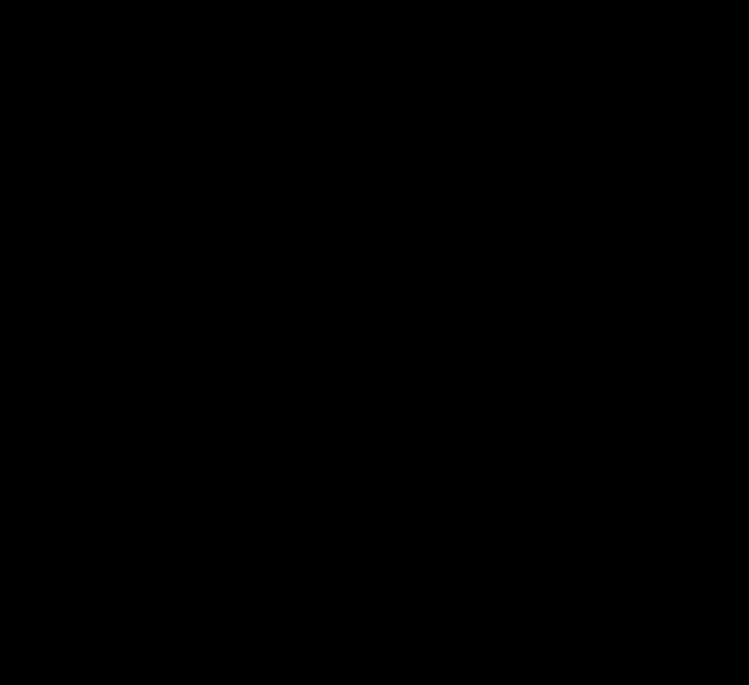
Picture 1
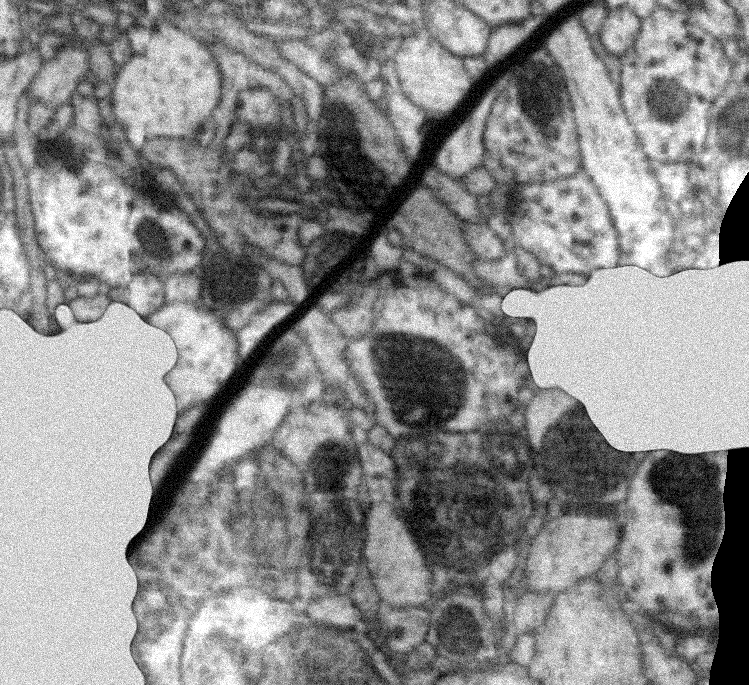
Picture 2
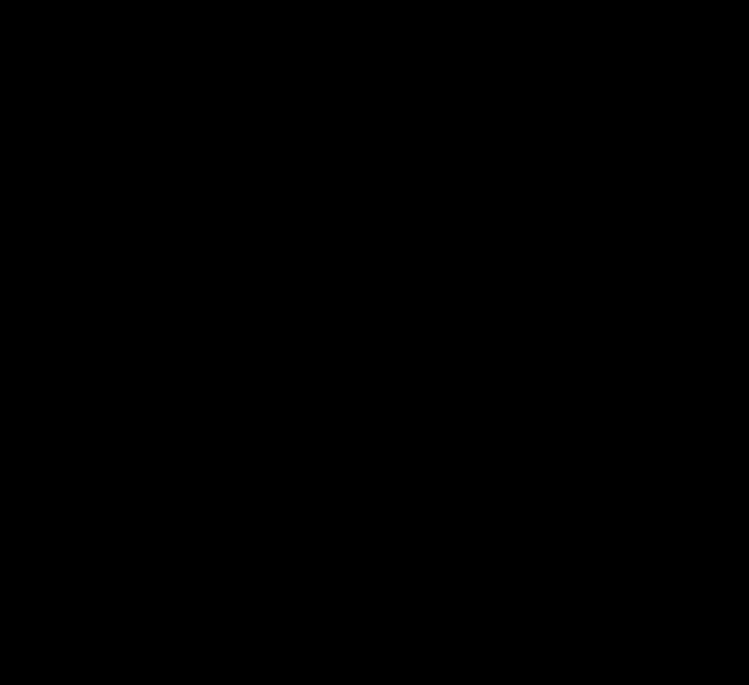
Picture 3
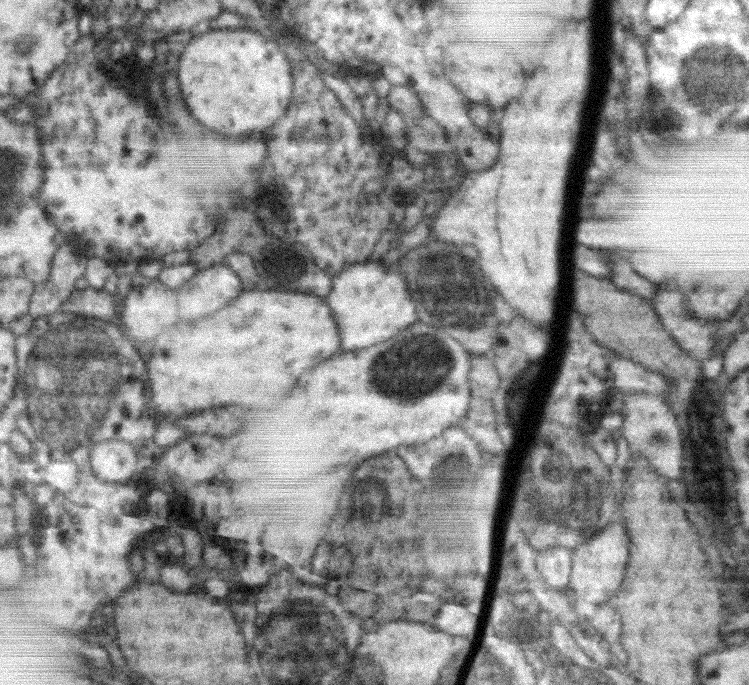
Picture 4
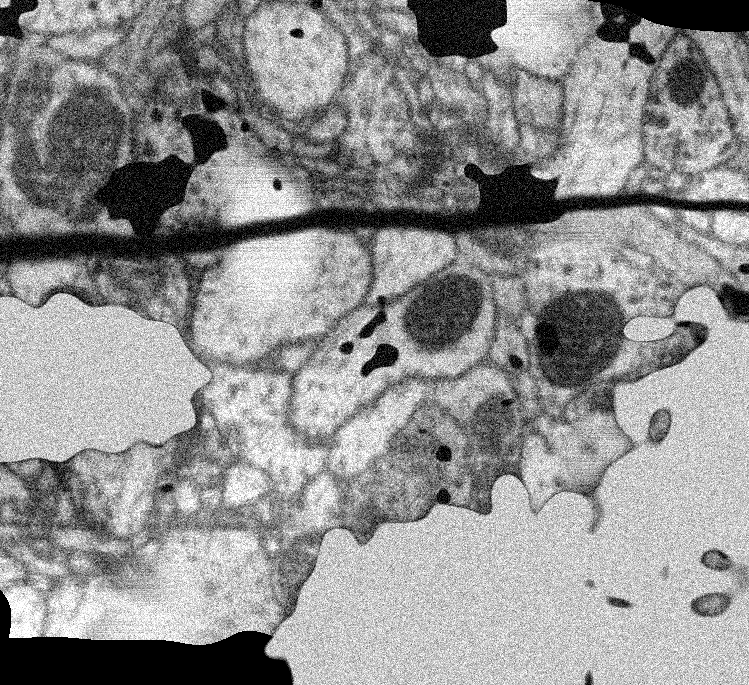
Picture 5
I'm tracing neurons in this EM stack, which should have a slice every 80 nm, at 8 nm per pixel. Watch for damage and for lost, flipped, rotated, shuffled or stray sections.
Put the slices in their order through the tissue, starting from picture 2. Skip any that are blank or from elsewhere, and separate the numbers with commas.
2, 5, 4

